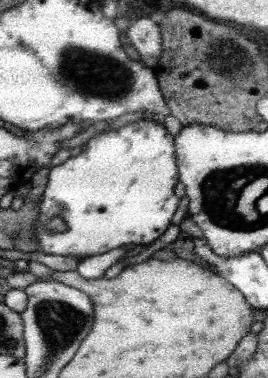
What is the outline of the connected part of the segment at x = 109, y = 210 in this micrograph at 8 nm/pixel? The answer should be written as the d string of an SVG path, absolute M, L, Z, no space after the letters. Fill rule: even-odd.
M141 119L117 130L108 131L108 134L89 139L88 146L83 148L80 154L52 167L48 175L39 206L40 214L35 222L41 250L54 256L86 258L104 254L126 244L150 245L171 225L172 216L181 199L174 194L174 186L178 181L175 136L170 134L163 124ZM53 216L63 218L66 230L51 231L46 227Z

